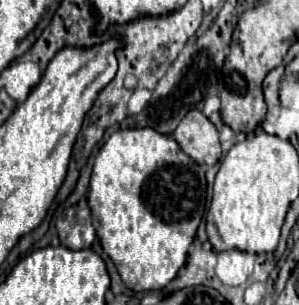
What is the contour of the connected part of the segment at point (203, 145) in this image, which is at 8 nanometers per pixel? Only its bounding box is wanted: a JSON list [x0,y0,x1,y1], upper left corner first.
[174,109,222,165]

